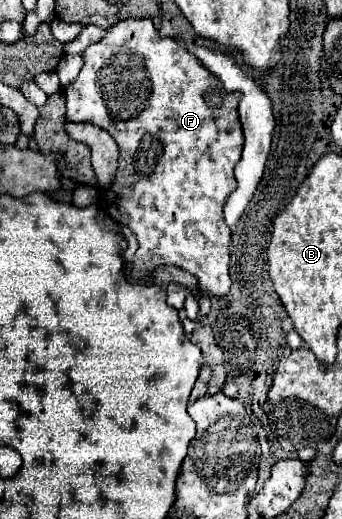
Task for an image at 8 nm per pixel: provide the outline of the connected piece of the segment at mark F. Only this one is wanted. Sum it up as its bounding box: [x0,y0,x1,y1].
[66,19,244,299]

